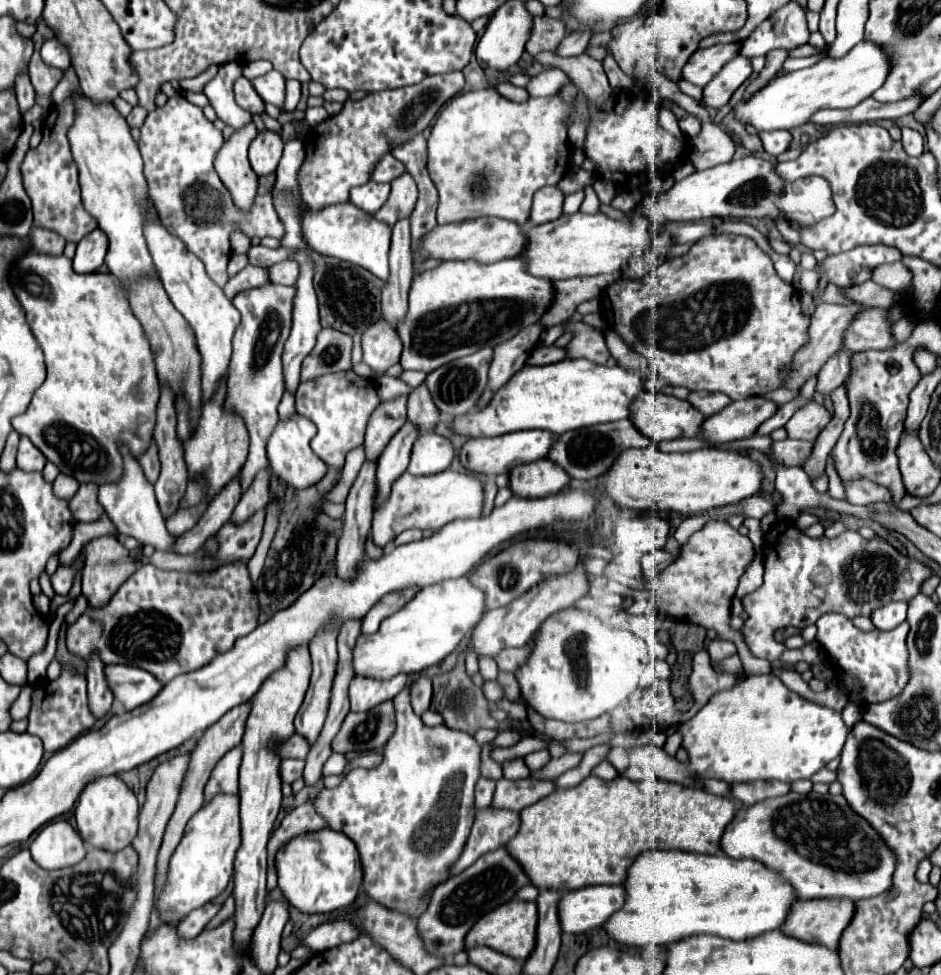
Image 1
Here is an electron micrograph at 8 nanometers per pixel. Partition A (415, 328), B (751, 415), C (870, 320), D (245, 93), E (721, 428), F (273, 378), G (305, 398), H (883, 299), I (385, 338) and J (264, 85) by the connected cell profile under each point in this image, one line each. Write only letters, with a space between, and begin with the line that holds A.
A
B E
C
D
F
G
H
I
J

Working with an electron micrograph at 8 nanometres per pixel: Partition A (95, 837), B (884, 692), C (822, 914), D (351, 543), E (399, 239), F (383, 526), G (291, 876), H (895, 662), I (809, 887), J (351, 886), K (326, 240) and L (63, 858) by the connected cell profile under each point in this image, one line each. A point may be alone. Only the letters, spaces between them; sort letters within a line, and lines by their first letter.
A
B H
C
D
E
F
G J
I
K
L

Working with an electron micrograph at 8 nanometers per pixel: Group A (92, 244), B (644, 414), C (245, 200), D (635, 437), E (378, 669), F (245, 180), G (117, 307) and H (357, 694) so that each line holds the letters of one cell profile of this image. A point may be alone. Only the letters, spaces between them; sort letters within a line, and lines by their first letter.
A
B
C F
D
E
G
H

